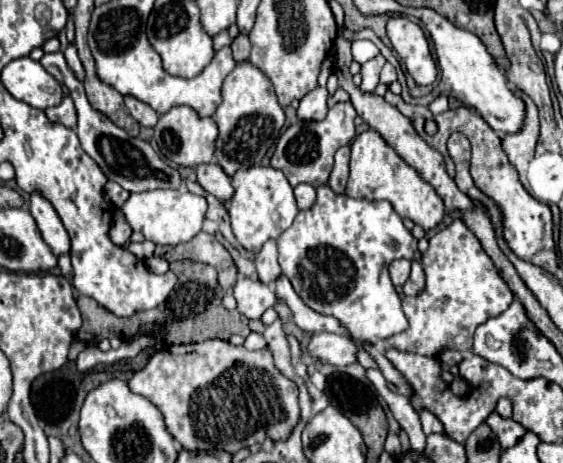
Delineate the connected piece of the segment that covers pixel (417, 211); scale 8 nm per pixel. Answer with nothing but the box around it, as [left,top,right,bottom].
[346,129,444,231]

